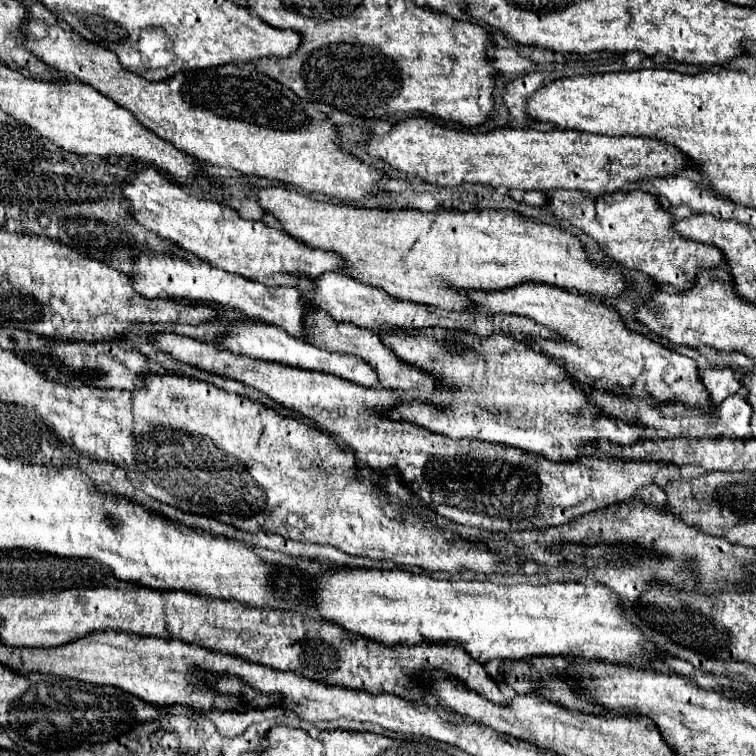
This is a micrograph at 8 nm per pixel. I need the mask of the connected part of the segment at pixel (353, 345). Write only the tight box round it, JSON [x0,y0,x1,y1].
[308,312,440,400]

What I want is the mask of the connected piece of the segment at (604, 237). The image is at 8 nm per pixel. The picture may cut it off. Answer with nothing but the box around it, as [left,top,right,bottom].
[546,190,728,292]

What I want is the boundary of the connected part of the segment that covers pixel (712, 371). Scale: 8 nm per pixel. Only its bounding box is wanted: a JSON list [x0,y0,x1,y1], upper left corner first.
[702,368,742,404]

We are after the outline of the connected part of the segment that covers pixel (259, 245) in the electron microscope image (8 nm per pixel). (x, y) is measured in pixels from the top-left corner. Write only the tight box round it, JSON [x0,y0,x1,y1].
[122,166,344,290]

